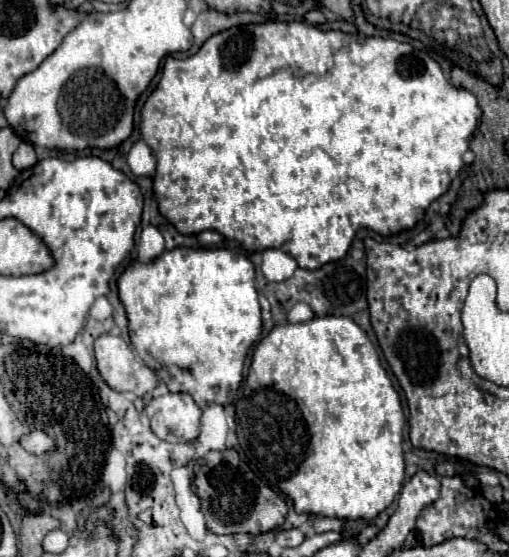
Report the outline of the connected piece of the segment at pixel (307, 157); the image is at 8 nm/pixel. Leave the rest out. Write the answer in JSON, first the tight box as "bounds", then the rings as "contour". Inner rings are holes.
{"bounds":[141,22,481,270],"contour":[[[265,22],[223,30],[211,36],[201,50],[189,58],[169,56],[157,88],[151,92],[141,110],[141,136],[157,158],[153,190],[159,210],[181,234],[215,230],[225,238],[241,242],[247,252],[279,248],[291,254],[299,268],[317,270],[327,262],[341,260],[359,228],[371,228],[381,236],[393,236],[401,230],[415,228],[429,204],[449,190],[449,184],[463,168],[463,154],[469,150],[469,142],[479,118],[481,112],[475,96],[467,90],[451,86],[443,76],[441,66],[429,56],[419,58],[415,48],[409,44],[389,38],[365,38],[363,44],[355,36],[339,30],[325,32],[319,26],[309,26],[305,22]]]}

